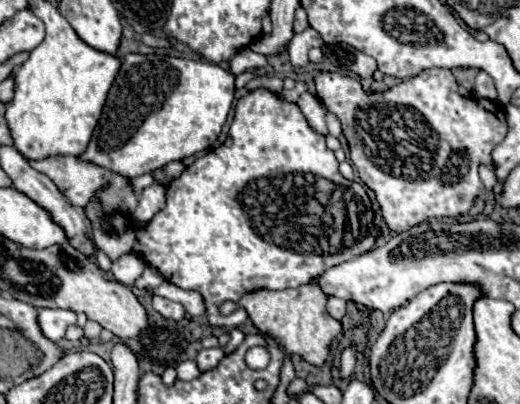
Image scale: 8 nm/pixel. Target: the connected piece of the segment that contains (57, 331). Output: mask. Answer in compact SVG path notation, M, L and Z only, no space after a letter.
M41 309L39 311L39 327L43 335L51 341L59 341L65 337L69 325L77 323L77 315L69 309Z

